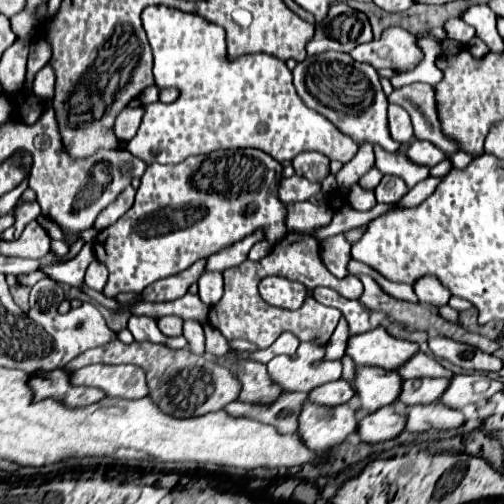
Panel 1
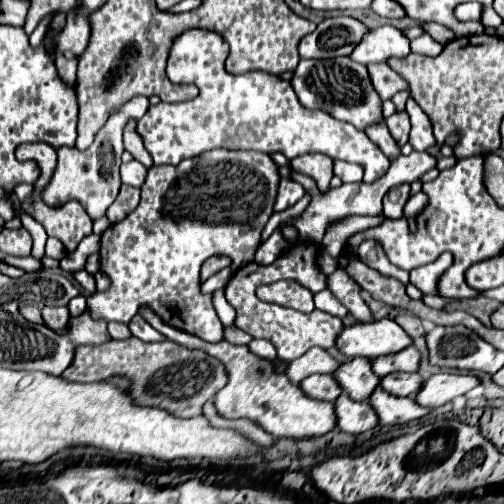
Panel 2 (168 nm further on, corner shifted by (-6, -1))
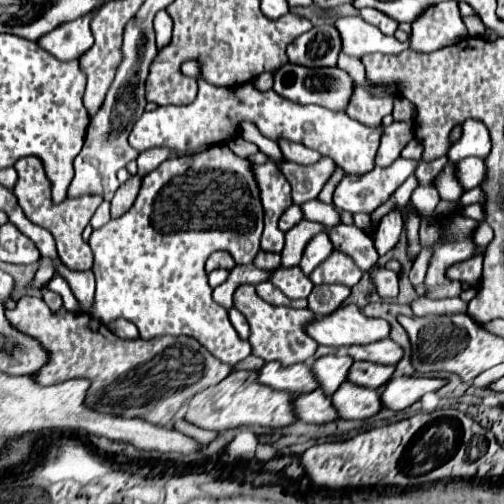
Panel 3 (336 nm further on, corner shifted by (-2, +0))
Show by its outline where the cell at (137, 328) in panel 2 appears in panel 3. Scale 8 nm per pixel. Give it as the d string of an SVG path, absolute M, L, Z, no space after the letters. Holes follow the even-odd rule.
M113 319L111 323L107 323L107 327L117 337L125 337L125 339L137 339L139 337L137 327L131 321L127 321L127 319Z

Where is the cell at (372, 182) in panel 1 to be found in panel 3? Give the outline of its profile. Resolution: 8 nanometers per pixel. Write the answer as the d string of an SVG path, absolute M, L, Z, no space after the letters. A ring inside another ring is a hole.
M187 61L181 67L183 75L195 77L199 83L199 95L191 105L185 107L159 107L145 113L133 127L129 135L129 145L147 151L153 147L169 147L177 153L187 153L189 149L199 149L203 145L221 145L235 137L239 137L239 123L241 121L253 121L259 131L277 141L279 137L303 143L309 149L319 151L323 157L331 157L339 167L345 169L345 173L363 175L375 167L375 153L379 149L379 139L383 133L383 127L367 127L351 117L347 117L343 111L331 111L325 107L315 105L297 105L289 99L283 99L275 95L275 91L255 91L251 83L239 85L235 89L229 87L217 87L207 83L201 77L199 63Z

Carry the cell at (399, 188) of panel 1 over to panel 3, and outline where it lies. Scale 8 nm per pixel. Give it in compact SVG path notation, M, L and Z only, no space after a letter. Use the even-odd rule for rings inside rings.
M391 211L391 215L387 215L387 219L383 219L383 223L379 223L377 233L373 237L379 257L383 257L387 251L391 251L397 245L401 231L403 231L401 213L399 211Z

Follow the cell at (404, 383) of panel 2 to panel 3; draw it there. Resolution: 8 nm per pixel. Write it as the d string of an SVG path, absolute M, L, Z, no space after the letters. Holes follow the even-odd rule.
M353 361L347 373L347 381L361 385L361 387L379 389L383 387L383 383L387 383L387 379L391 379L393 373L395 373L395 367L391 365L379 365L371 361Z

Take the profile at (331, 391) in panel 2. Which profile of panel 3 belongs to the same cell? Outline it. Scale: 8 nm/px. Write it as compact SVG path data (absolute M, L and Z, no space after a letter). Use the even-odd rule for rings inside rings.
M277 361L265 363L259 369L259 383L291 395L295 395L295 391L309 391L309 387L317 387L315 379L311 379L311 371L307 371L307 363L295 363L289 367L283 367Z

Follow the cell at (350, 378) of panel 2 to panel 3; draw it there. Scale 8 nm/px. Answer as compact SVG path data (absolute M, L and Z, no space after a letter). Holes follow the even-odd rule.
M347 353L323 355L313 361L311 371L325 395L333 395L335 387L347 379L347 367L351 367L351 363L353 359Z

